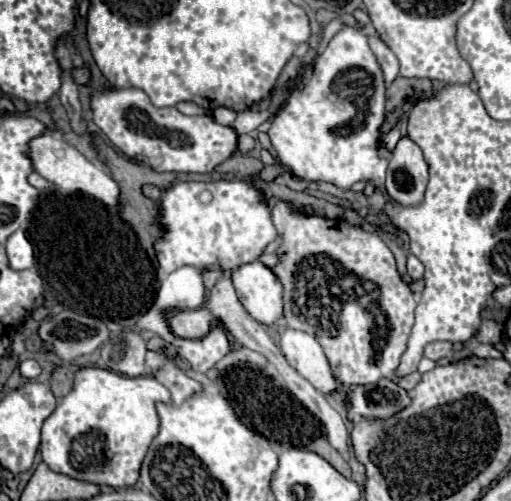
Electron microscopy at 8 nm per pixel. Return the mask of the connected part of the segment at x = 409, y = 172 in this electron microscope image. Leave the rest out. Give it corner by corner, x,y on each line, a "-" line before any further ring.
402,138
386,174
386,186
392,186
392,198
396,190
396,202
402,202
404,206
420,204
424,200
428,176
428,164
420,148
410,138

